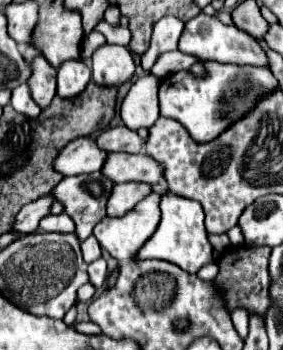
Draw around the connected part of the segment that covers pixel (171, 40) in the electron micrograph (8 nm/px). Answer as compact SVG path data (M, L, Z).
M163 17L153 25L149 49L141 55L141 67L145 71L149 71L153 67L159 53L177 49L177 41L179 41L183 27L185 27L185 23L181 23L177 17Z

